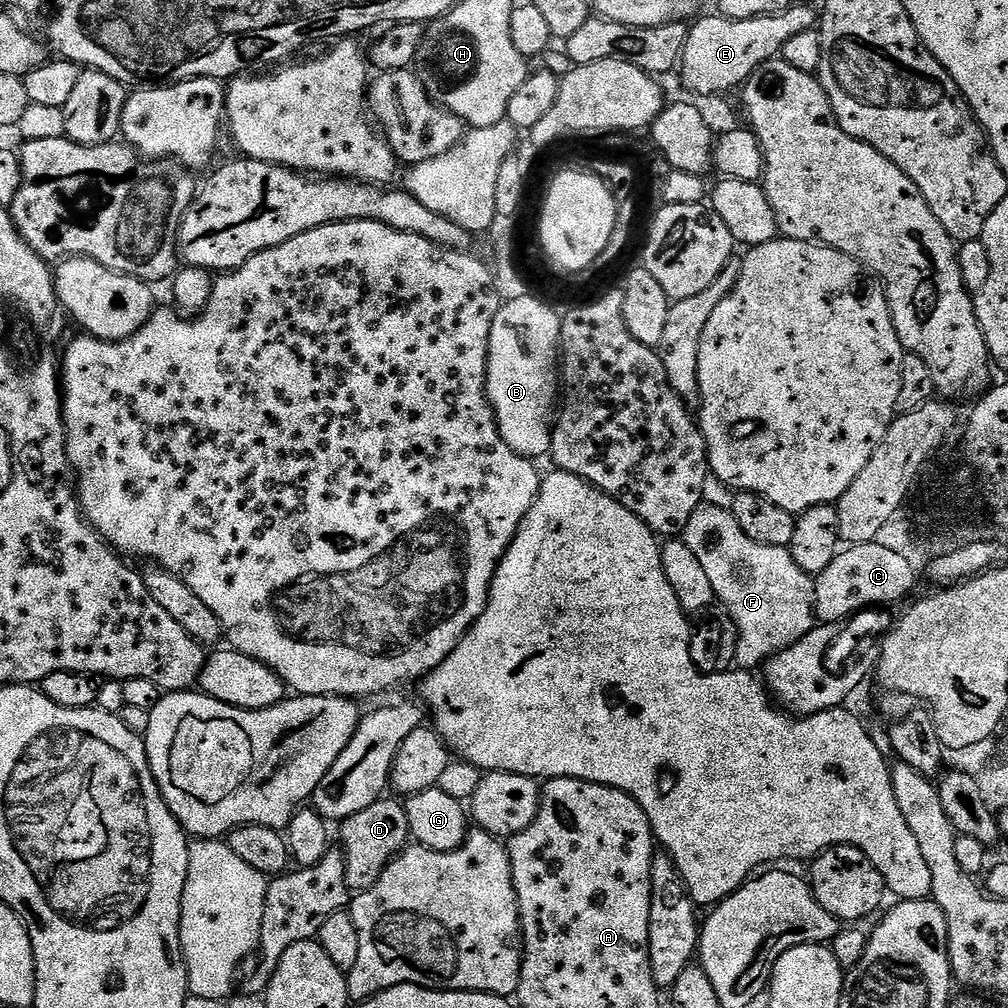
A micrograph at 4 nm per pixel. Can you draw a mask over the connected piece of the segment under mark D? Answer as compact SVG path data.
M381 798L339 825L340 840L346 862L346 882L353 893L365 892L382 874L393 858L404 851L410 840L404 804L399 799Z

